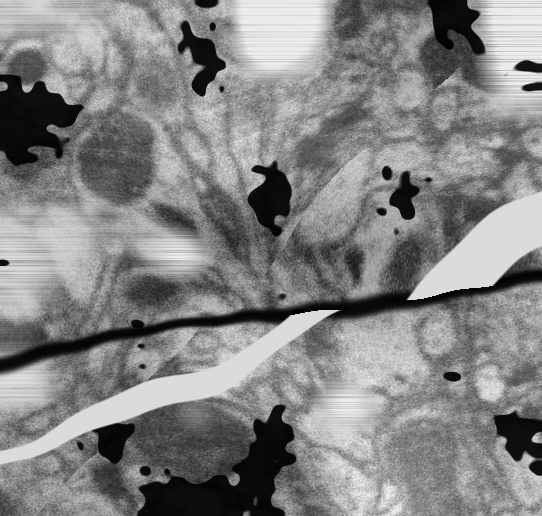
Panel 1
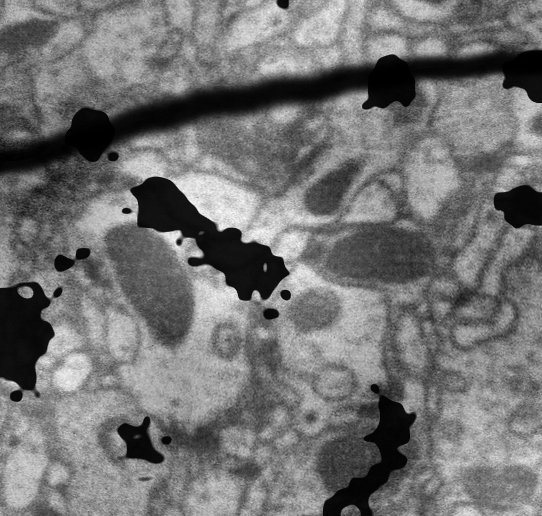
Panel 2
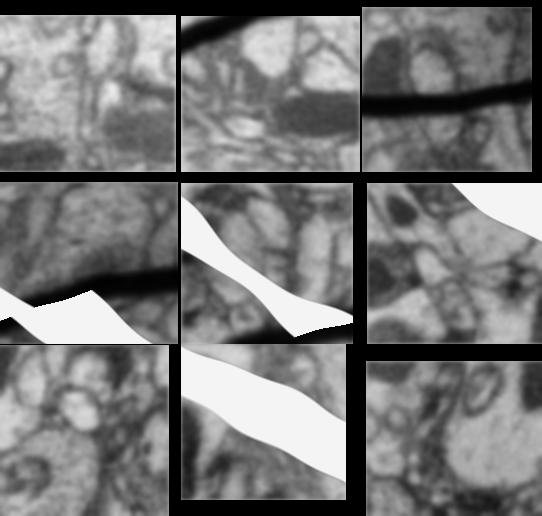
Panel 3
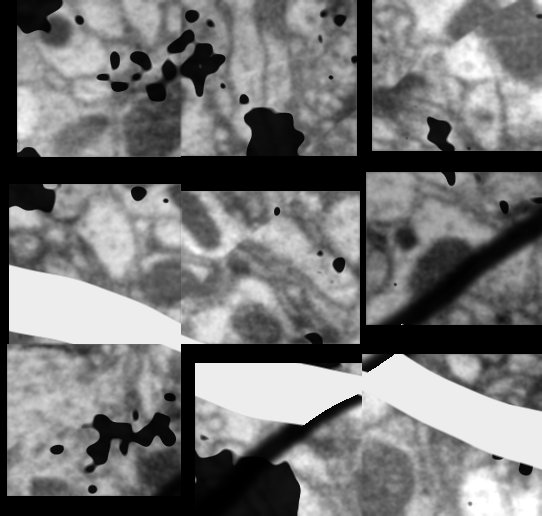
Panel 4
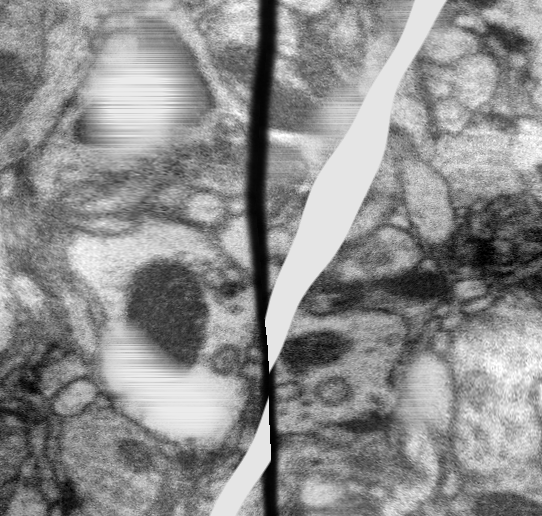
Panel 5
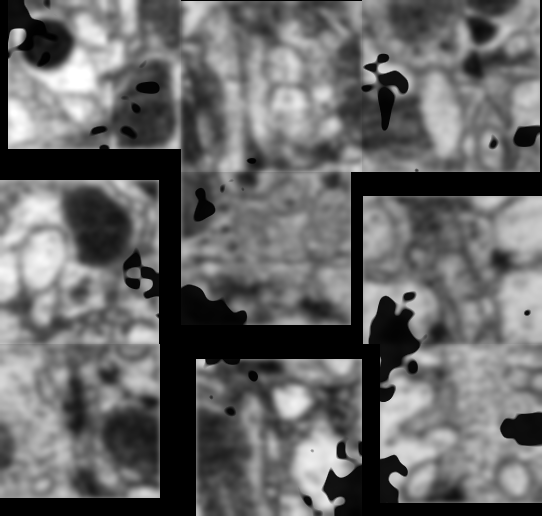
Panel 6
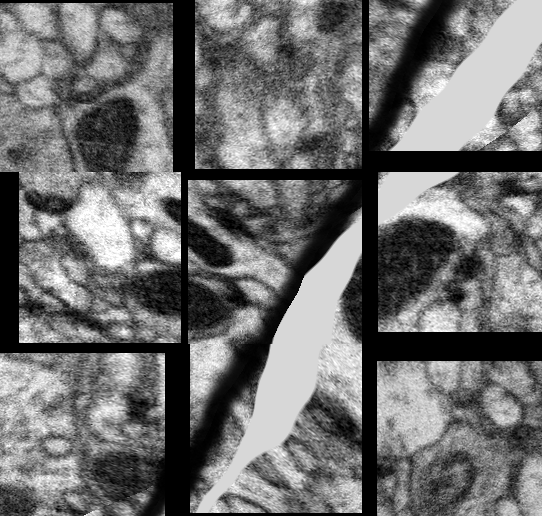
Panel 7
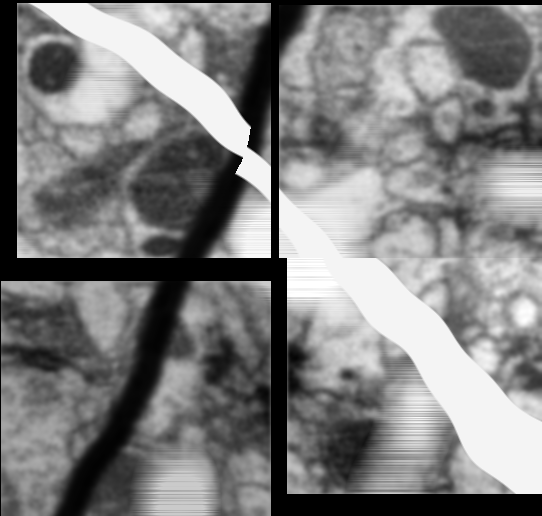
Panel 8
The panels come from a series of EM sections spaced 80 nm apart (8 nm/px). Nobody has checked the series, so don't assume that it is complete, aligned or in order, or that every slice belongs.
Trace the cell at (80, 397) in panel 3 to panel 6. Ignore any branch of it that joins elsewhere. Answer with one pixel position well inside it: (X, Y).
(293, 400)

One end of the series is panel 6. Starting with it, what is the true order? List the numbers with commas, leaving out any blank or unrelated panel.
6, 8, 1, 4, 7, 2, 3, 5

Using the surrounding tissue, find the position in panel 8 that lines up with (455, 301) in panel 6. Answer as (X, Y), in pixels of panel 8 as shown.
(241, 315)

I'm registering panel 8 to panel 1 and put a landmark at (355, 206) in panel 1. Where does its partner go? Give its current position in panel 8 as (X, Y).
(373, 222)

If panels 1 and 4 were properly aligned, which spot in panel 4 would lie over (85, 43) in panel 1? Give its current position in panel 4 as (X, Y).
(129, 8)

